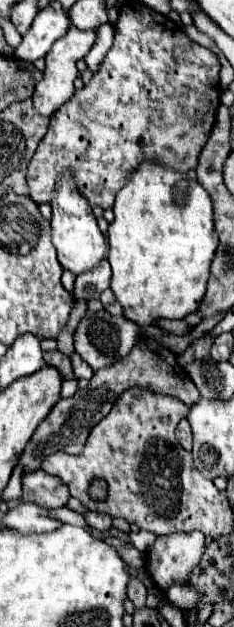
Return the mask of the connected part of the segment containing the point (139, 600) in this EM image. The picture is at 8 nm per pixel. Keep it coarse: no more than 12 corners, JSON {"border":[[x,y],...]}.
{"border":[[137,578],[128,583],[135,609],[146,605],[147,588]]}

